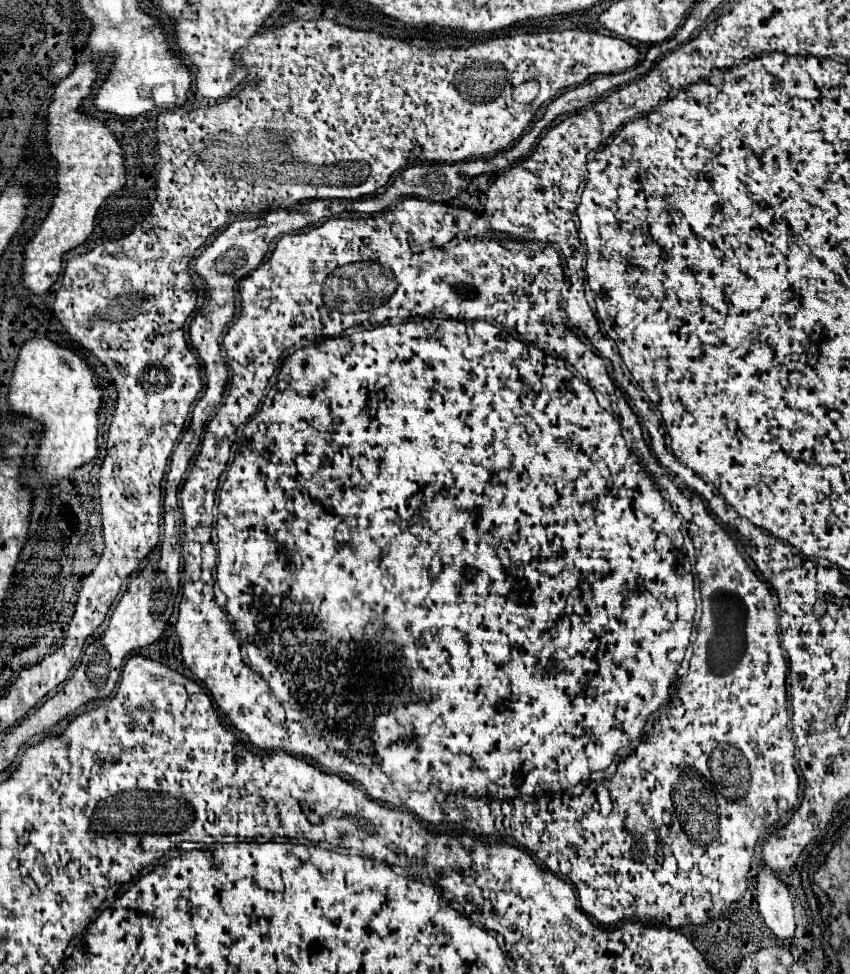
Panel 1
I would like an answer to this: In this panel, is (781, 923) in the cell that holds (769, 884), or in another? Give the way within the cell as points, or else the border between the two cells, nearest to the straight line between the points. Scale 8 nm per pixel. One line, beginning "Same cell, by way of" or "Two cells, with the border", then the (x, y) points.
Same cell, by way of (775, 903), (782, 922)

